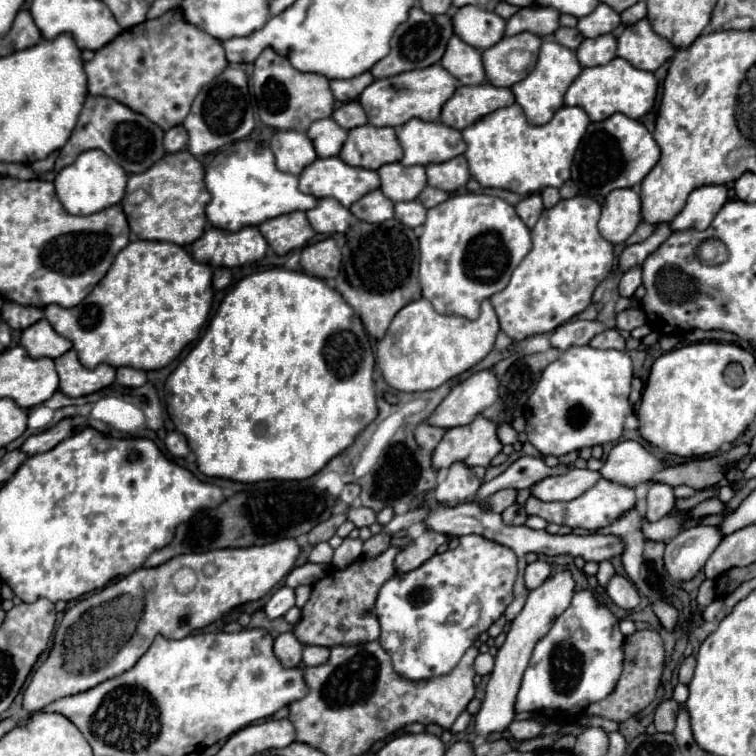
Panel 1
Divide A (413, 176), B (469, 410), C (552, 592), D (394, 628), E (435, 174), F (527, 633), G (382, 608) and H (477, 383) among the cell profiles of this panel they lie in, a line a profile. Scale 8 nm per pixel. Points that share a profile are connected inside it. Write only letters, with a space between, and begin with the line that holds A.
A
B H
C F
D G
E

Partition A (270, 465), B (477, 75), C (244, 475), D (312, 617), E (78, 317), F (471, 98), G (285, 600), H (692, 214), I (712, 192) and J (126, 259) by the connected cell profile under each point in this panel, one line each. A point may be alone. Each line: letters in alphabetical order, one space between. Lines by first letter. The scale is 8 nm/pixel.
A C
B
D
E J
F
G
H I

